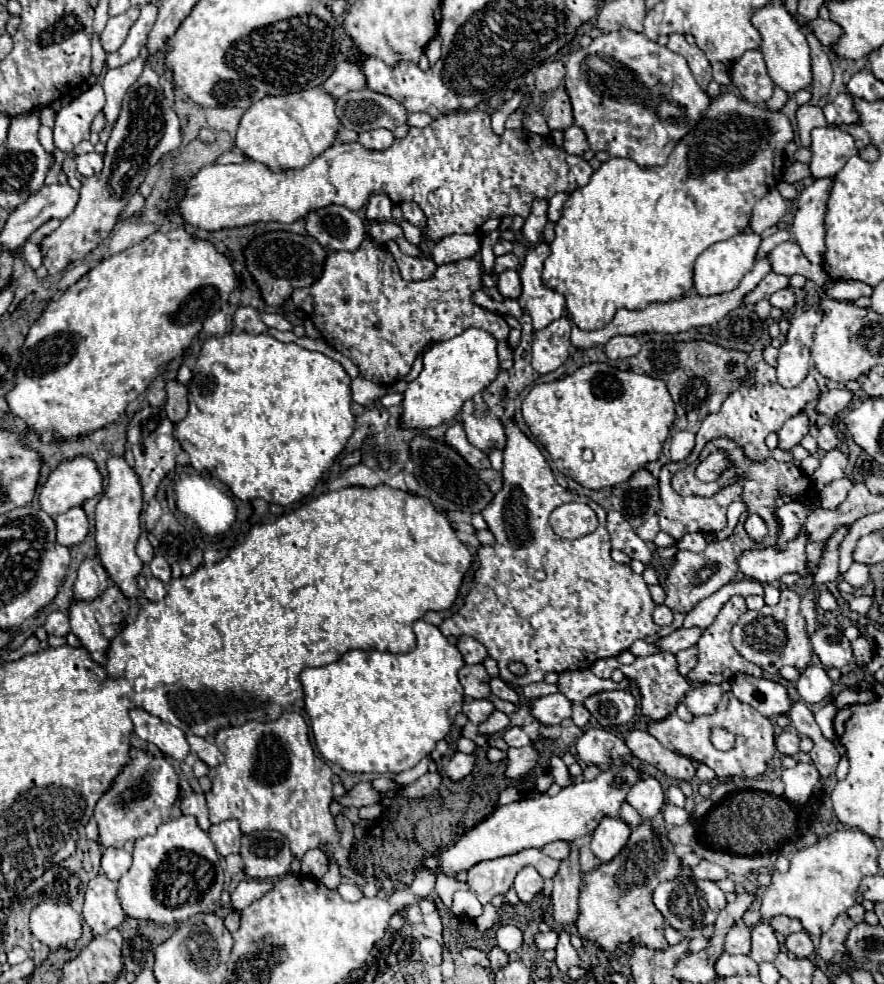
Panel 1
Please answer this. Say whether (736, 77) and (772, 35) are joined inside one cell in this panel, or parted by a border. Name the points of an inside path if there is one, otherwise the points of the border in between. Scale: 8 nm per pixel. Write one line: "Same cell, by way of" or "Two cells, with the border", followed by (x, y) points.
Two cells, with the border (760, 49), (766, 62), (766, 69), (776, 87)

